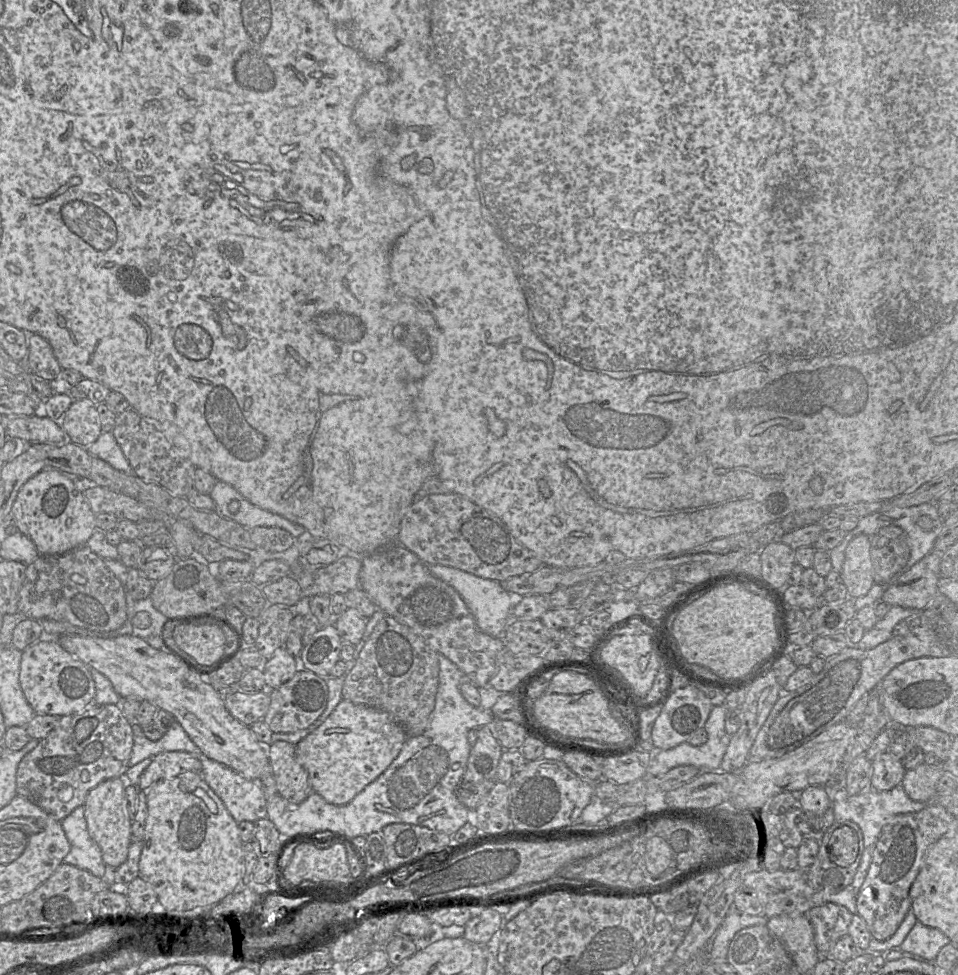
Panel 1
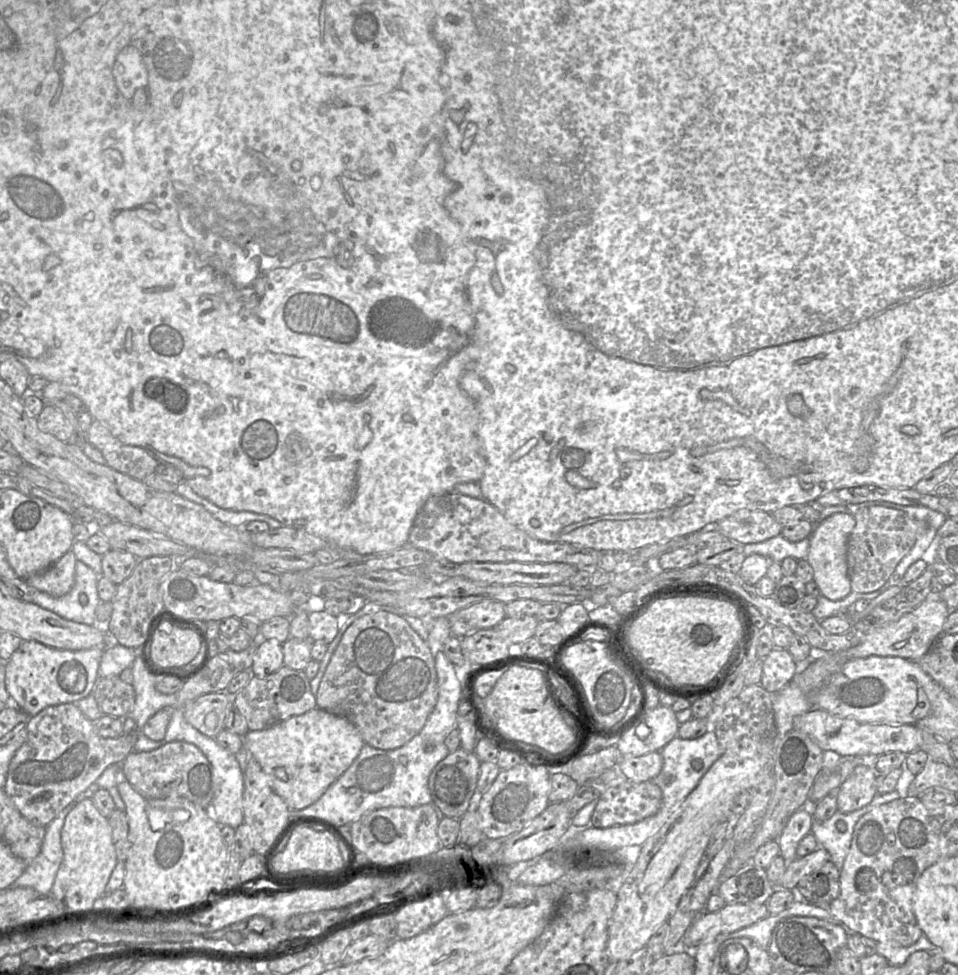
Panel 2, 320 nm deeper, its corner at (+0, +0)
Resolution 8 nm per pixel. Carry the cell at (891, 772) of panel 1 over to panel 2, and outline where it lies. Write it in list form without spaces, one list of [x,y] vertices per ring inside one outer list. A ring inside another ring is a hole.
[[[858,765],[837,789],[838,811],[853,812],[868,805],[878,794],[876,768]]]

